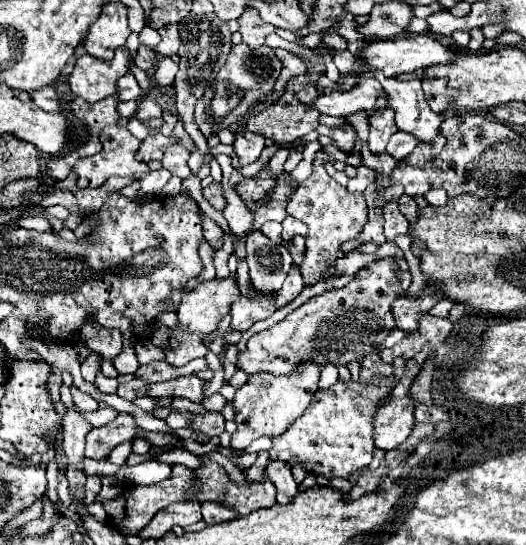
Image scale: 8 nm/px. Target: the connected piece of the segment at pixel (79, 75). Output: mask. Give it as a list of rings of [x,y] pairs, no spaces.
[[[118,48],[112,62],[84,54],[76,60],[70,74],[70,90],[86,102],[98,102],[116,92],[116,82],[130,70],[132,56],[126,48]]]

